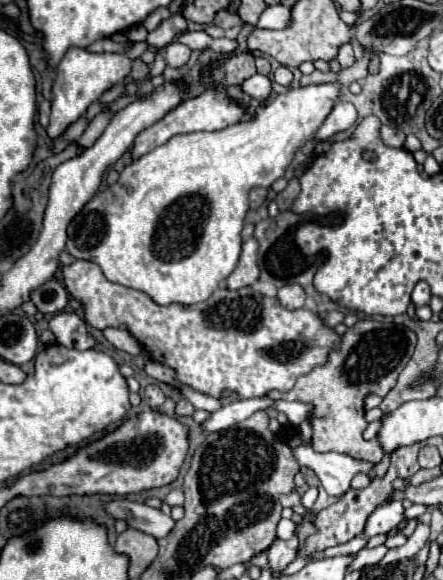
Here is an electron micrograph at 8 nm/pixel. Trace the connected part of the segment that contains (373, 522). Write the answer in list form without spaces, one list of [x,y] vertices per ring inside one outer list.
[[[391,500],[391,502],[385,502],[381,504],[373,516],[369,516],[367,524],[365,524],[365,536],[371,538],[371,536],[377,536],[377,534],[389,534],[391,530],[395,530],[405,518],[403,514],[403,504],[401,500]]]

